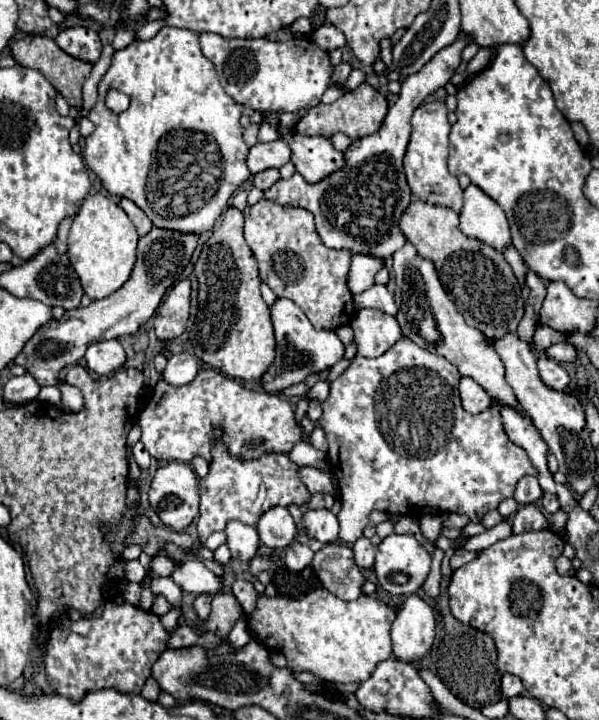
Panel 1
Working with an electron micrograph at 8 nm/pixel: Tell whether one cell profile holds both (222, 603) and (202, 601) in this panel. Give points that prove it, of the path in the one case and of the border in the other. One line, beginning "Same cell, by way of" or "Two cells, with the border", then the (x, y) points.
Two cells, with the border (201, 620), (207, 619), (207, 617), (210, 615), (213, 595)

